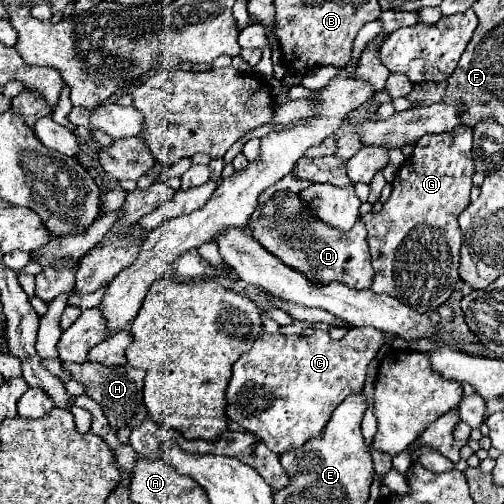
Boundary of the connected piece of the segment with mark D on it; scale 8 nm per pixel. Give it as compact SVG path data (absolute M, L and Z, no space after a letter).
M288 194L288 200L282 204L282 208L276 208L272 200L262 206L262 214L254 224L254 238L284 264L304 272L310 280L336 280L352 288L370 288L372 284L374 270L366 244L366 228L356 222L348 234L340 236L340 232L332 232L332 228L326 224L312 220L306 204L296 194Z

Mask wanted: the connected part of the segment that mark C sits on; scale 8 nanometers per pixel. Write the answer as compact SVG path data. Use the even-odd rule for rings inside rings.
M372 326L350 328L342 340L332 340L324 330L316 330L312 336L262 332L252 350L232 366L226 412L230 420L260 436L276 454L300 448L306 440L322 436L342 398L362 392L364 368L382 344L382 332Z

